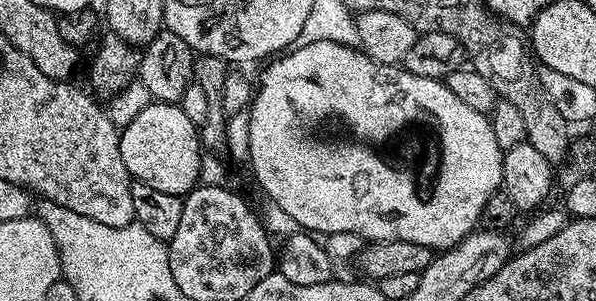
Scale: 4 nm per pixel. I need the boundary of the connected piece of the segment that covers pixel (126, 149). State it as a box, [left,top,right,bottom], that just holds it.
[119,101,201,196]

